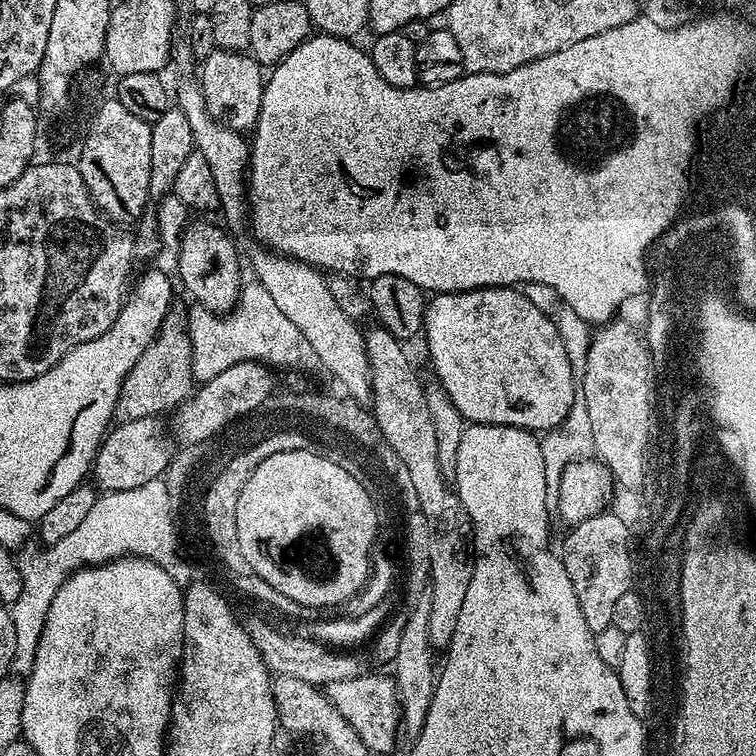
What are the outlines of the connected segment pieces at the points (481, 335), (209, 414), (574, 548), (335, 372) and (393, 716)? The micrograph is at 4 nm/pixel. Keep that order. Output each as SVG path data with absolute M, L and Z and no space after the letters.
M509 286L506 288L475 288L474 290L470 290L469 292L441 292L439 294L433 295L431 299L427 301L424 310L422 336L425 336L425 338L428 339L428 356L430 359L432 359L433 370L436 371L436 374L434 374L435 379L440 382L442 387L445 388L446 394L449 395L451 402L459 410L465 421L474 424L501 424L502 426L514 426L515 428L525 428L527 432L543 434L547 432L550 428L557 428L560 423L566 418L566 414L570 414L572 403L574 403L574 401L578 399L577 385L576 388L574 385L572 385L572 375L574 375L574 369L572 363L570 362L570 358L566 354L566 346L562 342L562 338L560 337L560 335L558 334L558 330L556 329L555 319L553 319L553 317L551 316L547 316L546 314L542 314L542 310L538 310L538 306L533 306L530 303L530 298L526 298L523 291L521 291L519 287Z
M247 360L203 381L198 391L175 409L176 417L172 420L173 429L171 428L175 439L185 446L197 437L219 437L233 422L263 409L269 397L277 391L276 380L272 375L274 372L269 365L262 364L259 360Z
M605 510L569 527L567 531L568 537L564 545L558 548L558 555L566 566L566 574L570 574L574 594L578 594L582 618L586 618L586 626L590 626L595 634L612 627L618 598L622 598L622 594L626 594L634 584L628 528L615 512Z
M260 250L252 256L252 268L256 271L255 279L266 286L270 298L282 309L282 314L302 330L306 342L314 346L314 354L319 367L325 368L355 401L368 402L372 399L372 379L370 362L366 358L364 346L365 333L360 332L361 325L346 316L330 294L325 277L309 265L302 264L281 253Z
M380 672L362 674L358 678L346 678L346 682L334 682L327 685L328 700L354 726L358 738L367 746L369 753L388 752L396 744L396 735L401 735L400 699L395 679Z

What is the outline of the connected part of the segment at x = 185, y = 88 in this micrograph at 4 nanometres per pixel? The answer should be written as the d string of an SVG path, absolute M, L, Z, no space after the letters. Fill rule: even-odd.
M199 79L184 80L174 88L174 104L190 121L190 131L194 133L196 143L195 151L203 154L206 162L210 162L210 172L214 174L214 184L218 186L219 211L224 211L232 224L238 223L243 216L245 219L250 204L250 196L246 191L246 173L250 168L249 141L227 123L210 114Z

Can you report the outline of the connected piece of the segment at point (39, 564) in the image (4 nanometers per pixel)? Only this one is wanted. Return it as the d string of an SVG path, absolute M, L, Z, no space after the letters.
M163 479L146 482L135 490L118 490L97 495L90 514L72 531L58 542L40 546L37 552L24 550L19 553L22 574L22 594L18 602L10 606L14 622L14 662L12 672L17 677L27 678L32 672L38 642L42 638L42 626L54 594L62 586L67 576L78 568L118 560L122 556L147 556L155 564L164 564L172 551L172 527L169 527L168 502L164 494Z

